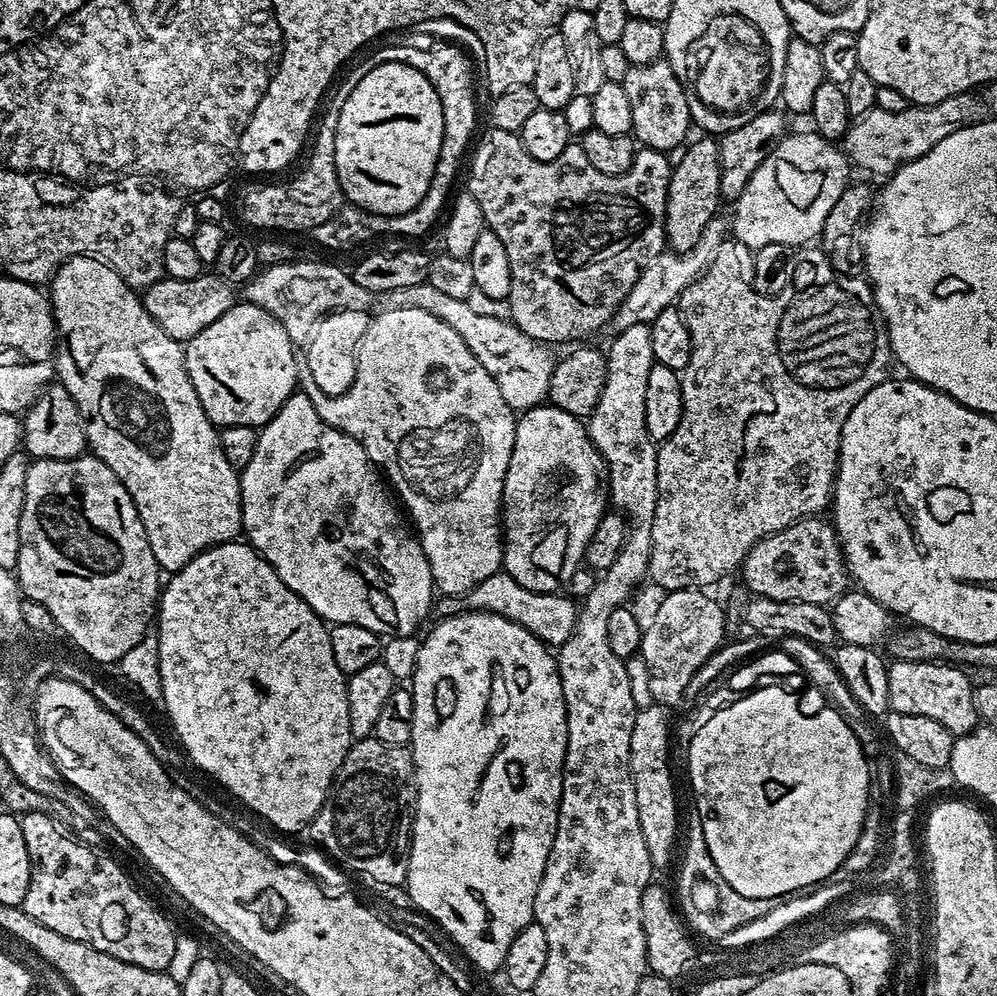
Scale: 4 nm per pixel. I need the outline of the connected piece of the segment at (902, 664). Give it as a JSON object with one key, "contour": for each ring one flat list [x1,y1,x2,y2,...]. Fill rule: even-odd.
{"contour":[[892,660,888,664,889,709,902,714,922,714,922,718,934,718,934,722,942,722,942,726,946,726,953,737,964,736,978,724,974,683,967,674,963,667,955,664]]}

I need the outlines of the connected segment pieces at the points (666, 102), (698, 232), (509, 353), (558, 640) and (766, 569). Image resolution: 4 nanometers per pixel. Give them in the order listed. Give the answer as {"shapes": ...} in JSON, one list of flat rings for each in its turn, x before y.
{"shapes":[[[661,58,652,64,631,65,623,85,626,90,626,98,630,102,631,135,643,147,668,154,671,153,671,148,679,149,689,139,688,128,690,129,692,124,690,106,686,102,686,94,682,90,682,86,667,60]],[[693,139,679,153,679,155,681,154,680,161,678,159,675,161,672,177,668,180,664,239,667,247,677,254,689,252,696,245,698,238,702,238,702,230,706,230,708,223,717,219,716,207,722,204,720,146,715,139,704,139,708,140,694,141,695,139]],[[428,283,418,286,406,286,406,290,390,290,379,293,378,300,384,308,417,308,426,310,426,314,434,314,434,318,440,318,466,342,470,354,482,362,486,374,498,382,498,390,502,398,506,398,506,406,519,414,530,408,543,405,548,396,548,387,554,367,554,356,549,349,539,340,530,338,511,319,500,316,491,316,488,312,479,312,472,302,462,298,453,298,436,289]],[[501,570,490,574,490,578,478,582,478,586,474,586,466,595,441,595,435,601,434,612,440,618,457,616,459,612,467,611,498,614,502,618,510,618,510,622,518,622,518,626,530,630,530,634,534,634,534,638,538,638,543,644,559,646,570,638,578,615,577,601,574,602,564,595,560,592,526,590,526,586,517,582,509,572]],[[824,518,796,520,790,526,762,538,749,550,742,565,742,573,744,572,744,584,752,591,753,597,765,596,771,600,814,602,828,606,849,591,848,565,844,562,844,552,840,549,836,529,827,519,820,519]]]}

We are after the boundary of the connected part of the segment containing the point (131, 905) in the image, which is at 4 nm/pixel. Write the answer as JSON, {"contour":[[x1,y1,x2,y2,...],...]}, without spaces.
{"contour":[[26,813,19,817,19,821,22,834,26,834,26,850,32,863,30,888,26,890,22,905,24,912,30,914,34,922,50,926,54,934,86,942,94,946,94,950,122,958,122,962,130,962,155,972,167,970,170,958,174,958,177,929,172,929,171,922,128,881,127,874,110,857,99,856,94,849,71,840,72,836,44,813]]}

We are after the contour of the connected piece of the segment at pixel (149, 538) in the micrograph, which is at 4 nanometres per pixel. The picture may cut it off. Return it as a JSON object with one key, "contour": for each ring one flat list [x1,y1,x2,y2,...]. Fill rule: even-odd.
{"contour":[[69,256,57,267,56,275,50,281,50,299,52,302,52,317,56,323,56,335,58,337,54,349,56,362,55,375,59,383,74,398,78,406,80,416,84,420,84,433,88,439,87,447,91,455,98,457,126,486,134,506,138,510,138,518,142,518,142,526,146,530,146,542,150,542,150,550,154,550,154,558,158,566,165,573,171,574,182,570,186,562,193,560,199,552,213,548,219,544,233,543,243,533,242,522,242,498,240,497,240,472,226,462,226,454,222,454,220,445,220,433,217,425,202,410,202,402,198,402,198,394,194,390,194,382,190,382,186,362,184,361,184,344,179,340,172,340,154,318,145,310,141,297,118,275,108,264,96,260,93,256]]}

